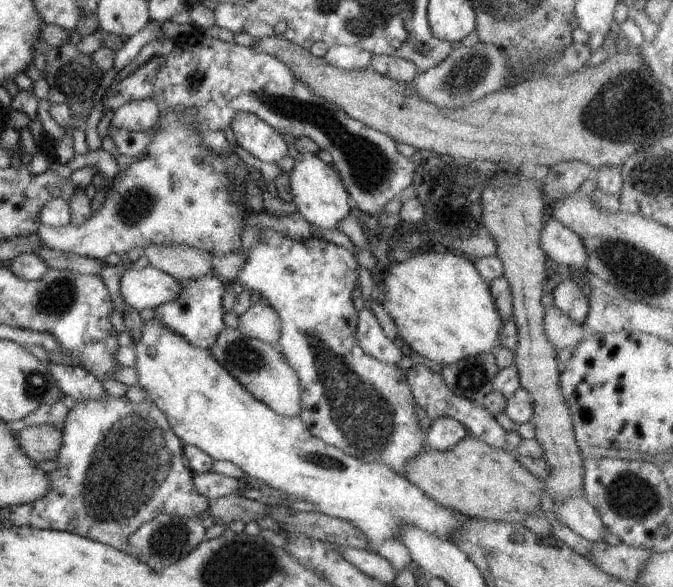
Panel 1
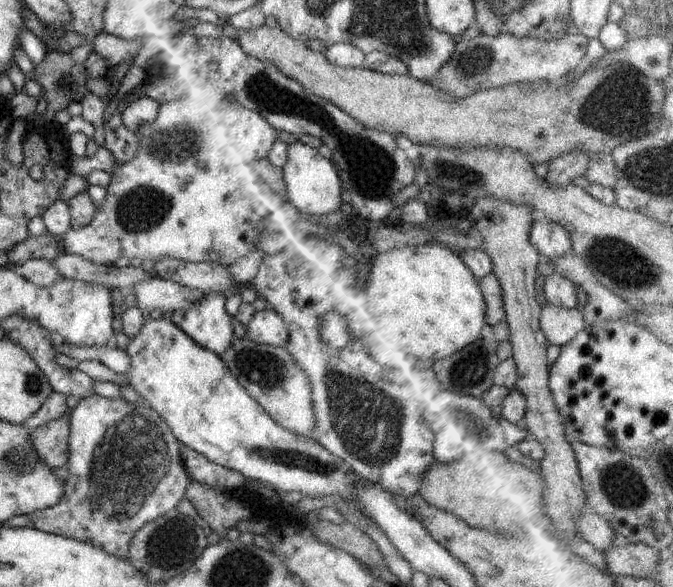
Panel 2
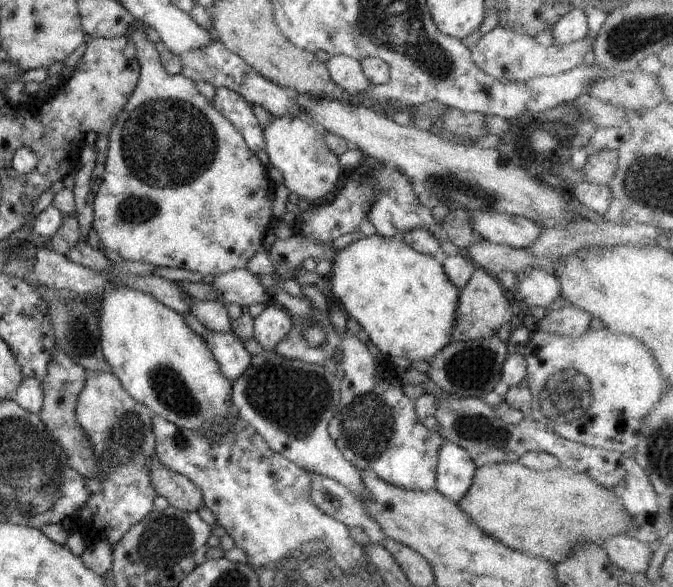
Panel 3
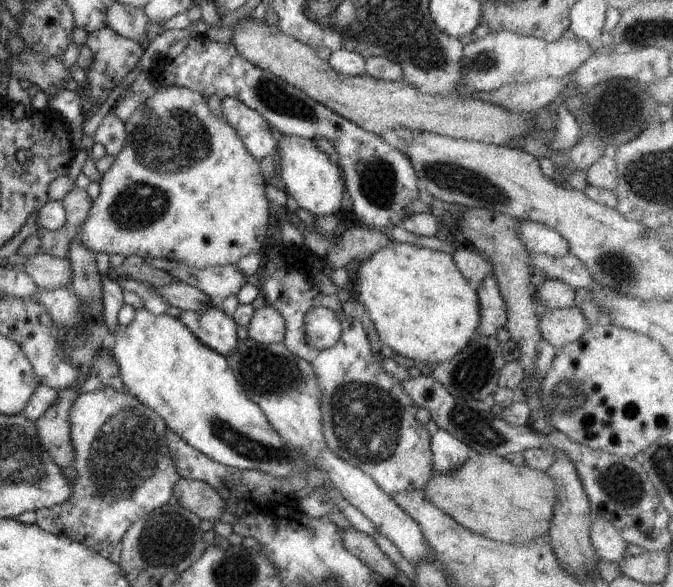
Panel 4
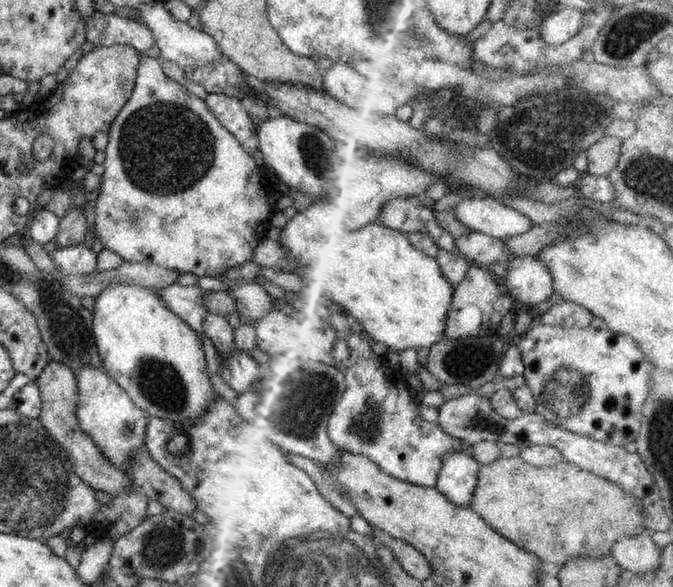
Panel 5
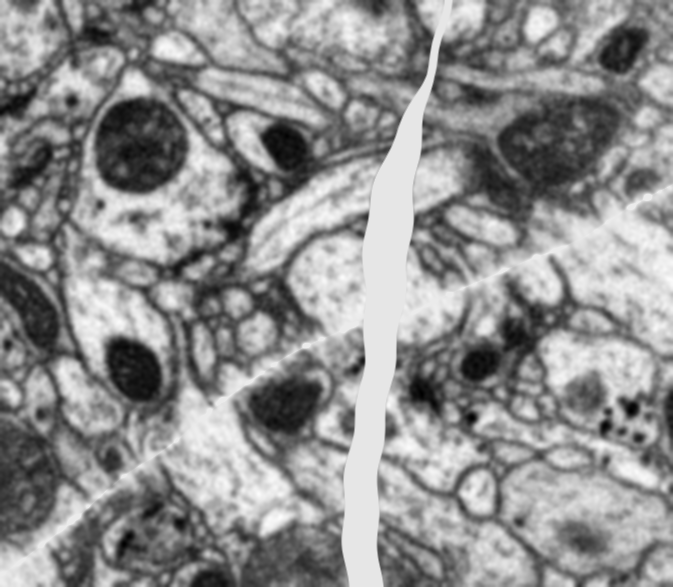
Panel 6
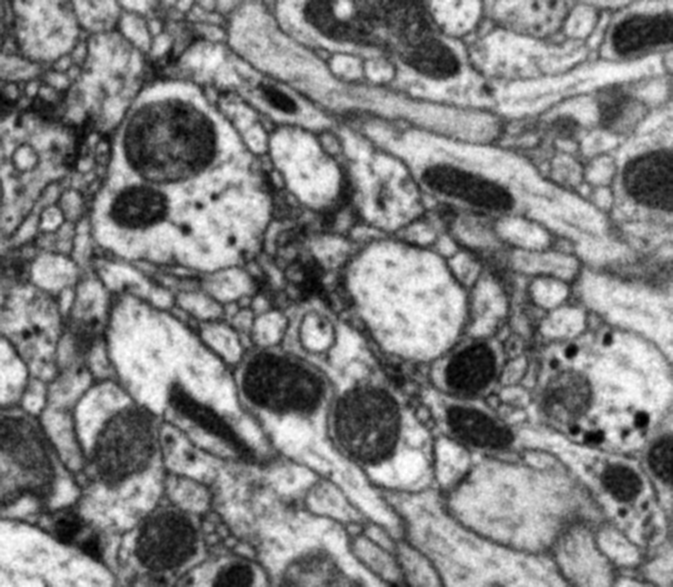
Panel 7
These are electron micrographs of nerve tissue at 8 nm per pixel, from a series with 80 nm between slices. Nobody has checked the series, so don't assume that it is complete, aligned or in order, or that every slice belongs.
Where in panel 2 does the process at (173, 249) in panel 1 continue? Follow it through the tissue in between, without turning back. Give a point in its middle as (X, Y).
(209, 277)

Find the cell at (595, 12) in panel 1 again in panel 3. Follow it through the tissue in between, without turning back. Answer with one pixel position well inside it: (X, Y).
(573, 26)

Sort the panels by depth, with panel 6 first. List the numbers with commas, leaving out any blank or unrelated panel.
6, 5, 3, 7, 4, 2, 1

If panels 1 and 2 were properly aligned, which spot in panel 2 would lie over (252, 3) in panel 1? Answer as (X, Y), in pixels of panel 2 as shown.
(249, 0)

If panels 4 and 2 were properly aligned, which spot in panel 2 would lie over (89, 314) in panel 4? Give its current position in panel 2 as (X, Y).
(92, 318)

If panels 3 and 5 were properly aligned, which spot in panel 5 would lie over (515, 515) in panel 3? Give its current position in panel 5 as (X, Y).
(517, 510)

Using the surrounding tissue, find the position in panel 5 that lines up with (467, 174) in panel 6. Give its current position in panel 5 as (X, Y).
(460, 163)

